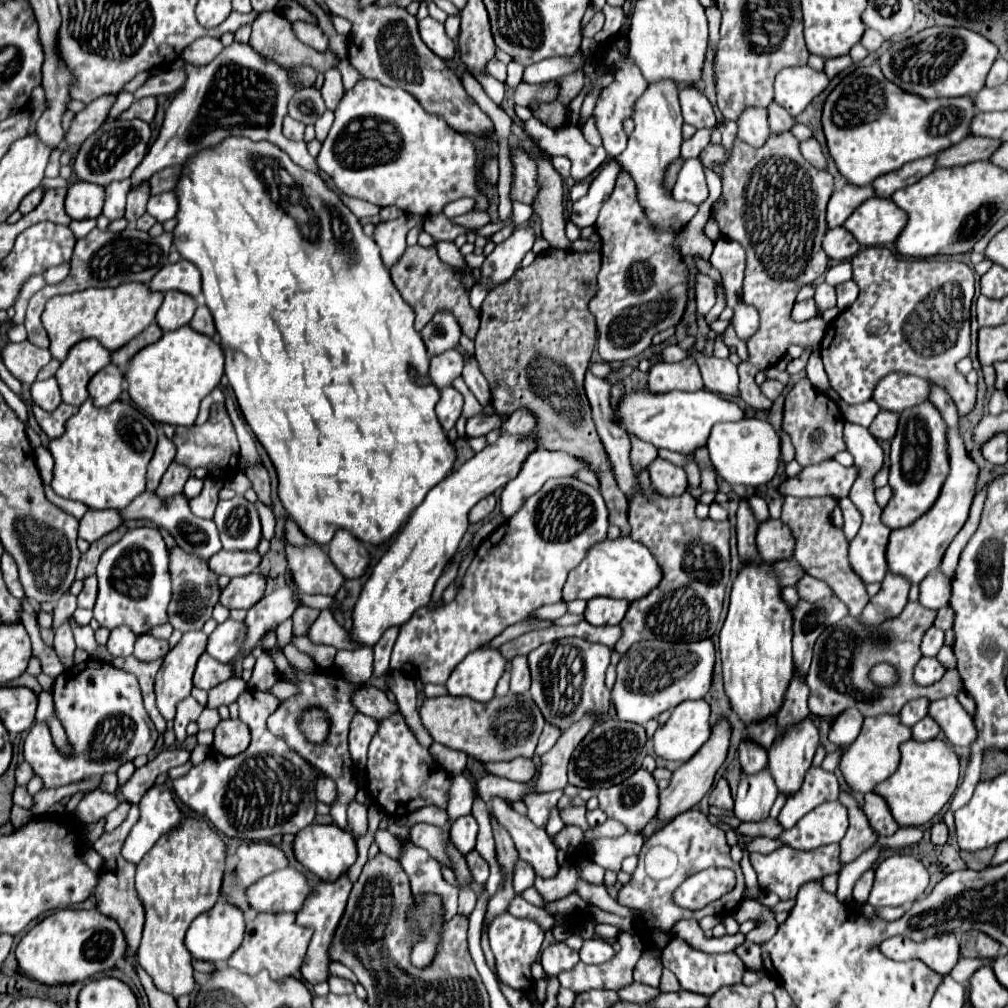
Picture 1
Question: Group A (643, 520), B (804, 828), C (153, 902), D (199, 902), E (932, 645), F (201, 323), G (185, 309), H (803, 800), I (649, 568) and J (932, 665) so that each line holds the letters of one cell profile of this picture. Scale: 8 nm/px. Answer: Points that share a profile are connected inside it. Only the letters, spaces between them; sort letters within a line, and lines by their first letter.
A
B
C D
E
F
G
H
I
J

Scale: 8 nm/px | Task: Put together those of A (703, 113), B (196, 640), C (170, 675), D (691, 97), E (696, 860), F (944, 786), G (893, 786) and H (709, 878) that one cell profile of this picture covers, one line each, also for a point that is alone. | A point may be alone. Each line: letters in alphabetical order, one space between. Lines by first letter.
A D
B C
E
F G
H

